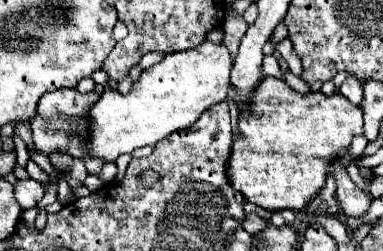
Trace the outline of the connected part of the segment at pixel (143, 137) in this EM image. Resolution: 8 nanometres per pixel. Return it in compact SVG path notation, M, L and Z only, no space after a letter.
M206 40L198 48L190 48L184 52L172 52L160 64L154 64L142 70L140 78L132 84L128 94L120 94L116 88L108 86L102 92L100 100L94 102L88 110L88 120L90 120L88 156L98 158L108 164L108 162L114 162L120 154L134 152L140 146L152 146L158 140L164 140L168 134L192 126L204 110L208 110L210 106L226 98L230 68L232 68L232 58L228 54L228 48L224 44L212 44Z

